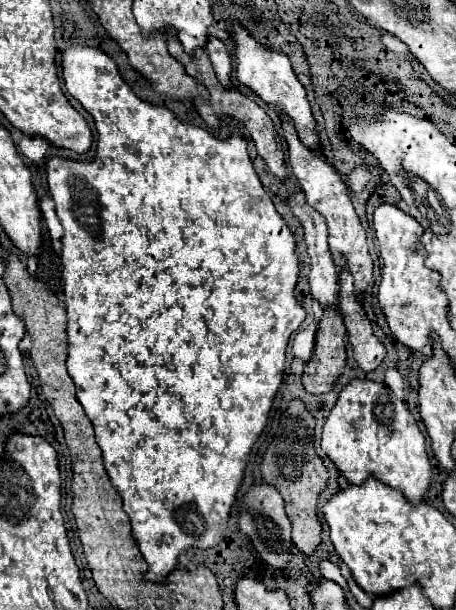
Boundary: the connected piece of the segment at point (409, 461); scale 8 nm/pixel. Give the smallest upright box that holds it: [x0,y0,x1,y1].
[320,380,432,506]

